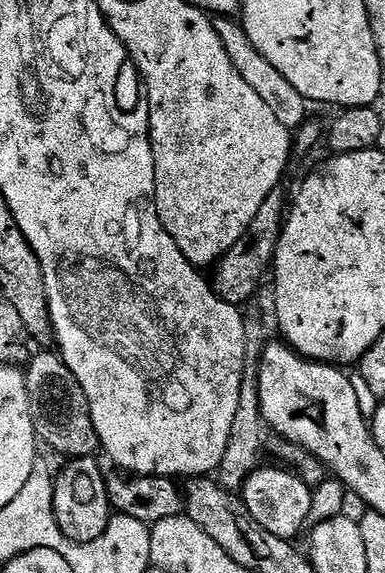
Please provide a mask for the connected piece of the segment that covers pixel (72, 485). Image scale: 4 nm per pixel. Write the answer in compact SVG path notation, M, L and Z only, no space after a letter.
M95 456L77 457L69 460L64 470L59 470L55 478L54 515L58 527L68 537L69 541L78 544L90 544L92 540L102 537L108 522L114 516L112 501L108 498L108 483L106 473L100 470Z

